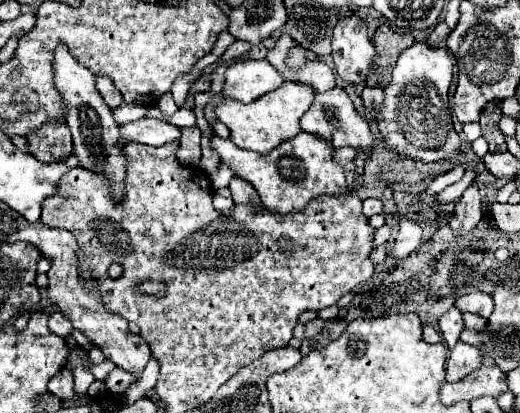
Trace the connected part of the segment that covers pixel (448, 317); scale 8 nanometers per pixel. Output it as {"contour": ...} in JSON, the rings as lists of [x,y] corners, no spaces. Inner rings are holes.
{"contour":[[[451,307],[445,315],[441,315],[439,319],[439,333],[443,335],[445,343],[449,349],[455,347],[455,343],[459,341],[459,333],[463,329],[463,317],[461,311],[457,311],[455,307]]]}

